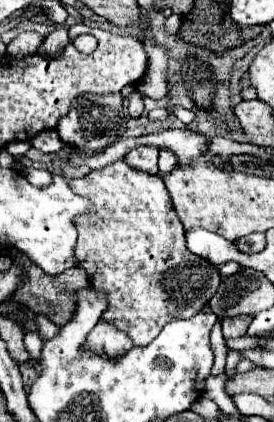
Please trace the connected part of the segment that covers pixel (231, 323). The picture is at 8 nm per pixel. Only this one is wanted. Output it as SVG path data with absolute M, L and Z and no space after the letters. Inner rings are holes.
M235 316L235 318L223 320L223 336L225 336L225 338L245 336L249 322L251 322L249 316Z

